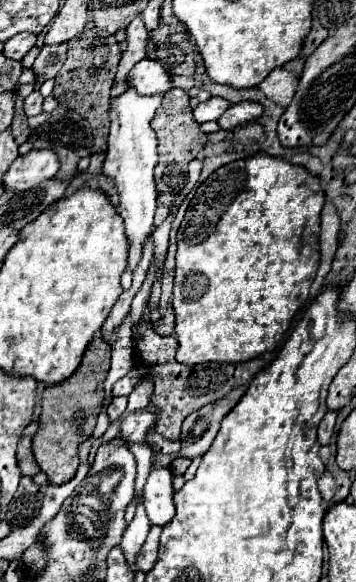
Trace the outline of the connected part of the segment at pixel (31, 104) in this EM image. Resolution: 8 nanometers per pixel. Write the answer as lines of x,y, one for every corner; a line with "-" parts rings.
34,90
26,100
24,100
23,109
26,112
26,116
36,116
42,112
42,96
38,90

